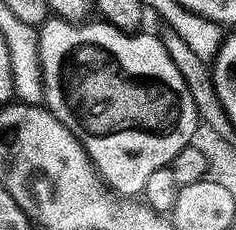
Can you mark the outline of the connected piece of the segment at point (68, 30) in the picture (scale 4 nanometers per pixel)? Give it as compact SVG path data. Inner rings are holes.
M50 17L37 28L44 106L77 137L111 191L123 197L138 197L145 192L148 177L156 169L171 166L176 153L199 134L196 105L158 35L121 31L105 21L90 22Z

